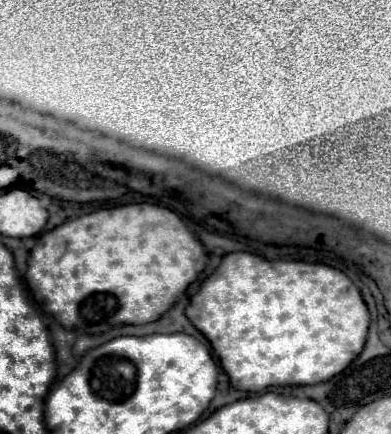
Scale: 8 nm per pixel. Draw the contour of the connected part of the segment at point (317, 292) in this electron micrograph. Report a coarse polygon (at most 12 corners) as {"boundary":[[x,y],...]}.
{"boundary":[[227,253],[187,319],[239,391],[329,381],[369,311],[327,265]]}

